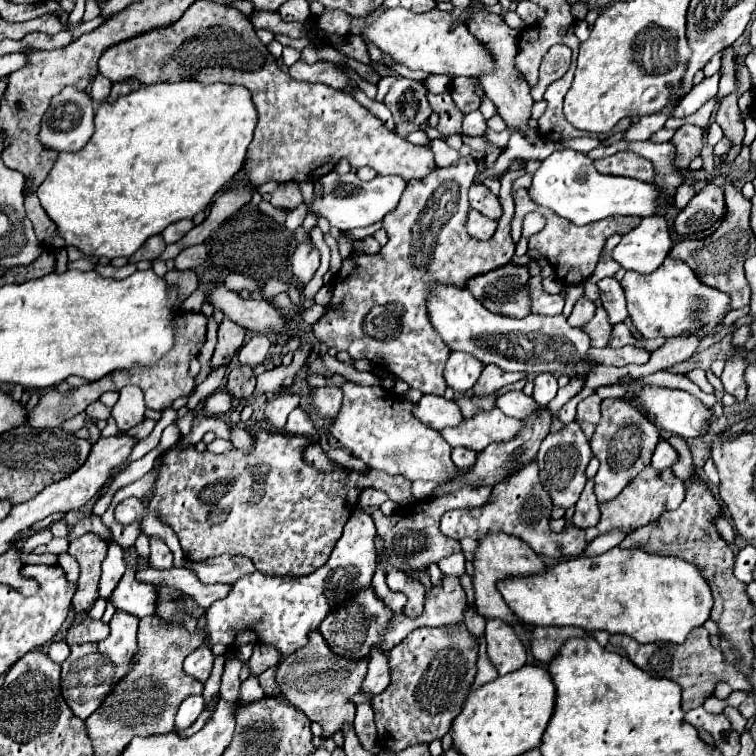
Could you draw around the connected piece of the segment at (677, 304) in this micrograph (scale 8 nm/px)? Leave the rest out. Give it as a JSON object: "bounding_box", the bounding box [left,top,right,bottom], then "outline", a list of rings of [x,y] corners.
{"bounding_box":[621,257,731,339],"outline":[[[667,257],[659,265],[659,269],[649,275],[627,271],[625,277],[621,279],[621,287],[625,291],[629,317],[645,339],[653,337],[667,339],[667,337],[679,337],[683,333],[703,337],[707,329],[711,337],[715,329],[723,323],[723,317],[729,313],[731,297],[727,293],[707,287],[703,281],[699,281],[695,271],[687,267],[687,263],[671,257]]]}

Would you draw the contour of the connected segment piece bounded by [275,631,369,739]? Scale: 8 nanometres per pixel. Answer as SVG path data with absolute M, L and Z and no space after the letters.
M311 631L307 647L301 647L301 651L295 651L295 655L289 655L289 659L283 659L275 671L275 681L279 683L281 693L297 705L309 721L317 721L323 727L321 739L329 739L335 733L343 729L345 723L353 725L355 719L355 705L347 699L355 695L365 679L367 673L367 659L355 663L345 657L335 655L319 631Z

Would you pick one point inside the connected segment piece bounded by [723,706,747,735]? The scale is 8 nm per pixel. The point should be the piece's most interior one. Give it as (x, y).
(738, 722)

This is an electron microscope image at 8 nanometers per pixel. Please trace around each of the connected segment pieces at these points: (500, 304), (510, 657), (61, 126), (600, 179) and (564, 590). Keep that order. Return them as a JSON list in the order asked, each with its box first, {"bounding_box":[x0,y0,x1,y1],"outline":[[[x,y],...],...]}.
[{"bounding_box":[467,265,531,319],"outline":[[[505,265],[491,273],[471,277],[467,281],[467,289],[491,313],[521,319],[531,313],[527,281],[529,281],[527,267]]]},{"bounding_box":[485,619,527,675],"outline":[[[485,619],[487,629],[487,653],[499,671],[499,675],[507,675],[511,671],[517,671],[527,661],[527,651],[519,637],[515,635],[513,627],[507,625],[501,619]]]},{"bounding_box":[39,87,93,151],"outline":[[[65,87],[51,99],[51,105],[43,117],[39,141],[43,147],[55,151],[79,151],[93,135],[93,99],[87,91],[79,91],[77,87]]]},{"bounding_box":[527,149,659,225],"outline":[[[571,149],[555,151],[553,155],[549,155],[533,173],[527,193],[535,203],[549,207],[559,217],[569,219],[575,225],[587,225],[609,215],[649,217],[655,215],[659,207],[659,193],[651,183],[635,181],[629,177],[603,175],[595,171],[593,161],[585,153]]]},{"bounding_box":[497,547,713,643],"outline":[[[613,547],[595,557],[571,557],[539,575],[501,579],[497,589],[525,627],[573,625],[591,633],[605,629],[625,633],[637,643],[683,643],[695,627],[709,619],[713,609],[709,583],[693,563],[649,555],[643,549]]]}]

